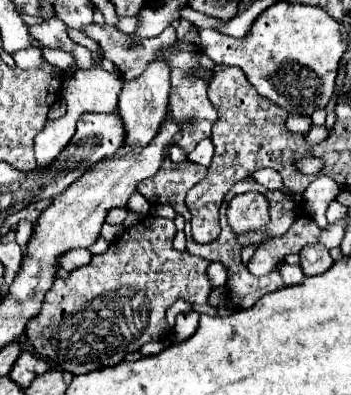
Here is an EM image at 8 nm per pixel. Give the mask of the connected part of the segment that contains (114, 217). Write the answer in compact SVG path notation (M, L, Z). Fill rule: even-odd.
M115 207L115 209L111 209L107 213L107 219L105 221L111 223L111 225L121 225L127 215L129 215L129 209L127 207Z

